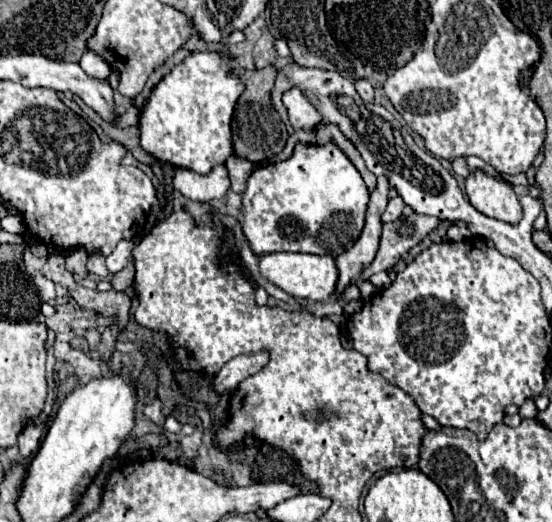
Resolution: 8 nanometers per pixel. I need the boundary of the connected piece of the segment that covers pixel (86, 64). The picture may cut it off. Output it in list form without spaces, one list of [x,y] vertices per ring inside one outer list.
[[[86,52],[80,60],[80,66],[88,76],[92,76],[96,80],[108,80],[108,76],[110,76],[110,66],[94,52]]]

